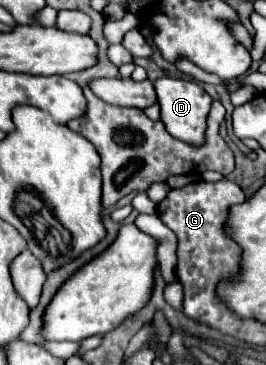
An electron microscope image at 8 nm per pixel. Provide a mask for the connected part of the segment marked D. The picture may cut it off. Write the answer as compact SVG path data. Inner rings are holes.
M161 77L153 81L153 87L157 93L157 101L161 105L161 121L165 123L167 131L185 143L201 145L205 133L205 119L211 107L211 97L203 91L203 87L195 81L175 79L175 77Z

